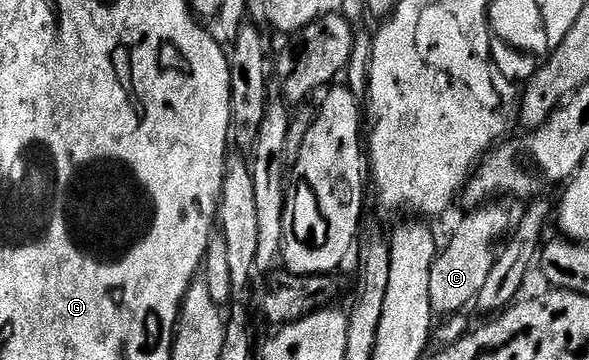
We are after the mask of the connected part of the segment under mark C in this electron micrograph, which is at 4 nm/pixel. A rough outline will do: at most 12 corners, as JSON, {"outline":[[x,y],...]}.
{"outline":[[503,206],[471,212],[436,257],[436,315],[478,299],[513,230]]}

